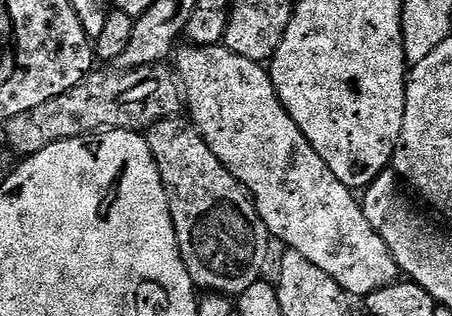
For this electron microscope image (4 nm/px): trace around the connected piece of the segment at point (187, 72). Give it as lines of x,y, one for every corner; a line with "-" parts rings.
184,46
175,53
175,60
174,71
186,93
186,112
189,112
187,115
190,117
190,123
199,130
200,137
206,142
206,146
210,146
214,158
218,158
218,162
222,162
222,166
226,166
226,170
230,170
232,177
247,188
248,194
256,204
258,214
266,226
269,237
276,239
277,236
285,244
283,246
285,249
302,254
302,258
314,262
314,266
318,266
323,272
330,274
330,278
334,278
334,282
338,282
338,286
342,286
342,290
346,290
348,295
353,298
363,298
374,290
382,290
384,286
390,286
401,279
402,273
394,260
394,254
388,249
386,242
382,242
382,238
376,233
374,226
370,226
364,213
363,203
358,199
357,193
342,182
338,182
338,178
334,178
330,166
326,166
326,162
322,162
322,158
318,158
318,150
314,150
314,146
310,146
306,134
302,134
302,130
298,130
294,118
290,118
290,114
282,106
282,102
274,90
274,82
269,69
263,63
250,58
242,58
242,54
234,54
229,48
223,46
214,48

